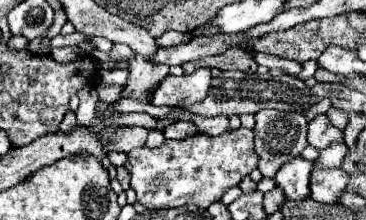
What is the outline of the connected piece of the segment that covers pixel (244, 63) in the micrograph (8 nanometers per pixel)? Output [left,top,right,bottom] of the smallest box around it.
[183,48,257,74]

